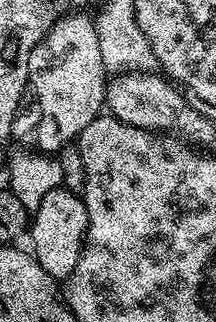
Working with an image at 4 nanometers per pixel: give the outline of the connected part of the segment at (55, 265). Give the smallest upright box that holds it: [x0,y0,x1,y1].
[29,186,87,278]

